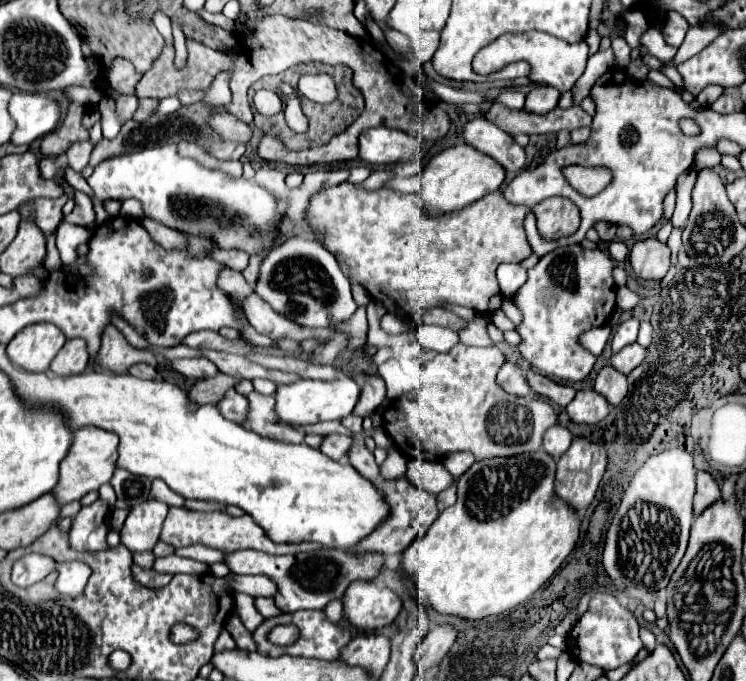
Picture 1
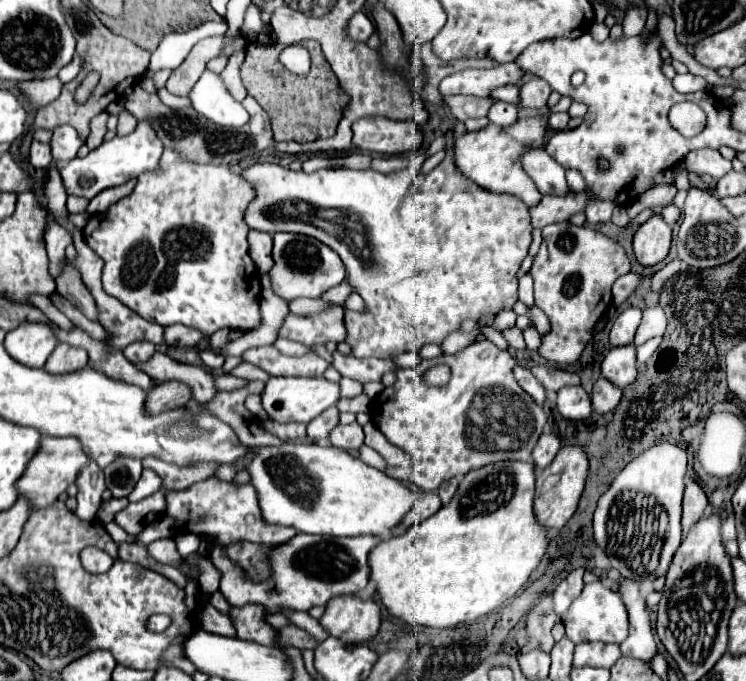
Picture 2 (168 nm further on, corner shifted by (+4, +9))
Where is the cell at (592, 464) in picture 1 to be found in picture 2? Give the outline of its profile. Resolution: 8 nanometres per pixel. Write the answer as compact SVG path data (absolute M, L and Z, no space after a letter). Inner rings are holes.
M571 445L571 447L561 447L557 457L553 459L553 463L537 475L533 511L535 511L535 517L537 517L539 525L543 529L547 529L547 533L557 533L575 513L579 497L581 497L583 487L585 487L587 469L589 469L589 461L587 461L585 451L581 447Z

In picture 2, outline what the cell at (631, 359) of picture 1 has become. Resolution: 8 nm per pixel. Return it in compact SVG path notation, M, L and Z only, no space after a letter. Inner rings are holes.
M613 347L601 363L601 373L607 381L615 387L625 389L637 379L637 365L635 365L635 347Z

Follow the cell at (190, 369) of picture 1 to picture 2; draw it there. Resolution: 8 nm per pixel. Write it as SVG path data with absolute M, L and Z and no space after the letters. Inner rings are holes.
M203 351L203 353L201 353L201 359L203 359L203 363L205 363L209 369L213 369L213 371L219 371L219 369L223 367L223 363L225 363L225 357L223 357L223 355L217 355L217 353L213 353L213 351Z

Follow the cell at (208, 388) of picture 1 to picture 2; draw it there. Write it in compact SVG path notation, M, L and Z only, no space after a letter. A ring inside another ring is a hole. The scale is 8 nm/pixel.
M177 381L159 383L153 389L149 389L145 399L145 409L149 411L149 415L157 415L163 411L183 407L187 401L191 401L191 397L193 395L189 393L187 387L183 387L183 383L177 383Z

